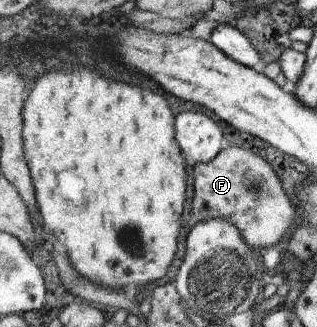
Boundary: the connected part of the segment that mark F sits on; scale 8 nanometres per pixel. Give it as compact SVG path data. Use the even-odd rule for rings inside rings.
M227 147L218 153L209 164L199 164L194 168L192 213L197 221L209 218L221 218L231 221L241 232L241 239L247 246L256 251L265 251L266 248L283 243L283 237L287 231L293 231L291 225L296 218L296 205L292 203L288 195L285 195L277 175L273 173L271 165L261 159L259 155L239 149L239 147Z

